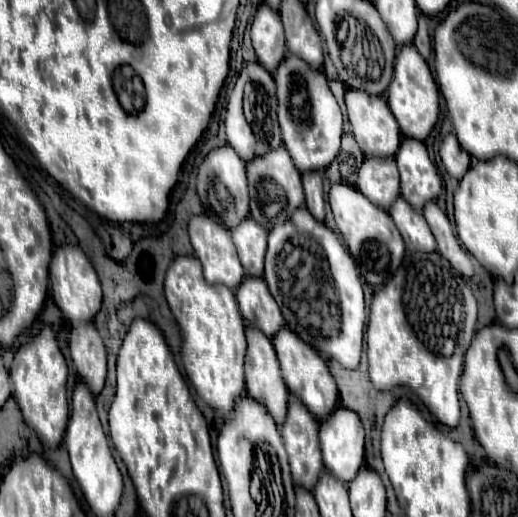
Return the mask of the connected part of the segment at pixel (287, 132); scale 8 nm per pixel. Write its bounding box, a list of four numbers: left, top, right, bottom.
[276,53,342,173]

